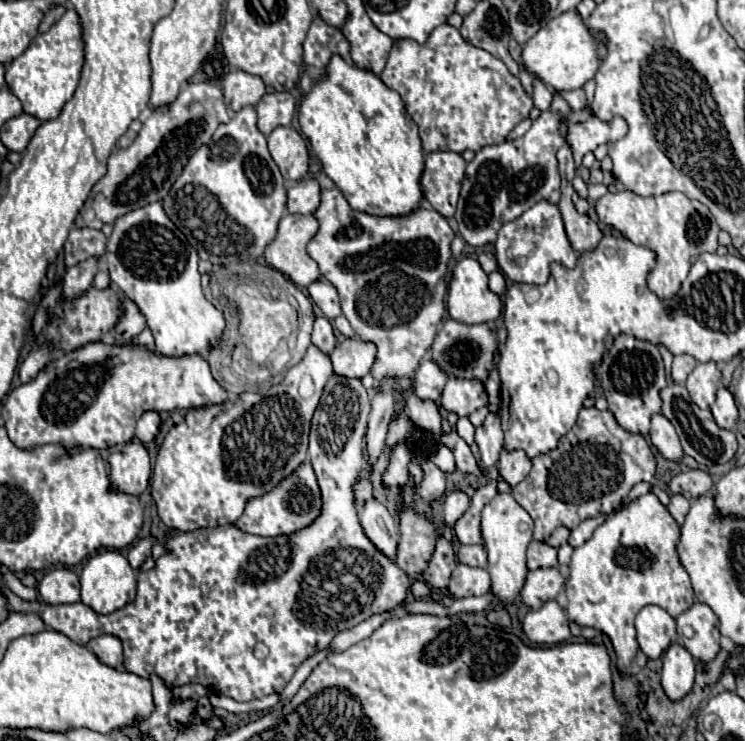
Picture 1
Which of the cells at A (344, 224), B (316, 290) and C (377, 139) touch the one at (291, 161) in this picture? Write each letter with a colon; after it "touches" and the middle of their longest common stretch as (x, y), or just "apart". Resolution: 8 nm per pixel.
A: apart
B: apart
C: touches (305, 138)

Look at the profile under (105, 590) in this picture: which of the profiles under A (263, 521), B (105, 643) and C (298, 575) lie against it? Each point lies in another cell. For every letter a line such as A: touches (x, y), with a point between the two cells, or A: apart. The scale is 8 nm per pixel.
A: apart
B: apart
C: touches (115, 609)

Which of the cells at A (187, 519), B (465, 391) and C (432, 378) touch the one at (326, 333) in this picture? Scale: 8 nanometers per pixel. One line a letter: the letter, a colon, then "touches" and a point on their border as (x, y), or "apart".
A: touches (320, 348)
B: apart
C: apart

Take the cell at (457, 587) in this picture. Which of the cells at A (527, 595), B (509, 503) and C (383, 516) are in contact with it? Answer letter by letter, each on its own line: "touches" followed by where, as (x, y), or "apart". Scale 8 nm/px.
A: apart
B: touches (489, 578)
C: apart

